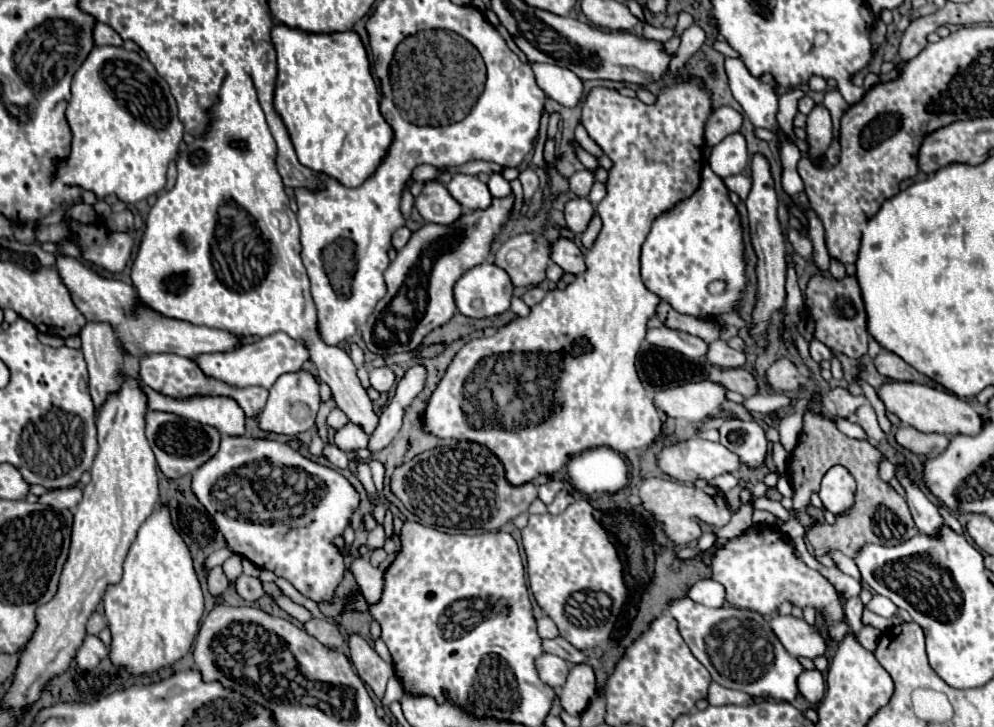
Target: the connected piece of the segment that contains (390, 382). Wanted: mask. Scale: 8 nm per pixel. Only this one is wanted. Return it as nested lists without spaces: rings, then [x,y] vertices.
[[[379,367],[369,373],[369,381],[371,381],[371,387],[377,389],[379,393],[389,393],[395,385],[395,373],[389,367]]]

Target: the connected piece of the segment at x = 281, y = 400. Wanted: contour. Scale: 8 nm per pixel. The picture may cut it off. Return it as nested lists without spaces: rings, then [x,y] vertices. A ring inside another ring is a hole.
[[[311,371],[285,373],[277,379],[277,383],[269,389],[269,399],[259,415],[259,427],[265,433],[277,433],[287,437],[297,437],[303,431],[309,431],[315,425],[317,409],[319,409],[319,385]]]

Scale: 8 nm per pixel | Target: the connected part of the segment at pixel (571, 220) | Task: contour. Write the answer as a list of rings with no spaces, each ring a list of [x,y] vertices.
[[[575,197],[575,199],[567,201],[563,213],[565,213],[567,227],[569,227],[575,235],[581,235],[581,233],[587,229],[589,221],[591,221],[591,217],[593,217],[593,213],[595,213],[595,209],[593,209],[593,205],[591,205],[585,197]]]

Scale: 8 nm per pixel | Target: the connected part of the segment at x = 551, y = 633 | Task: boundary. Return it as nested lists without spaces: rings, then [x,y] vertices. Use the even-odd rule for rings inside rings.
[[[541,617],[541,619],[537,621],[537,627],[539,627],[541,639],[555,639],[555,637],[559,637],[557,625],[555,625],[549,617]]]

